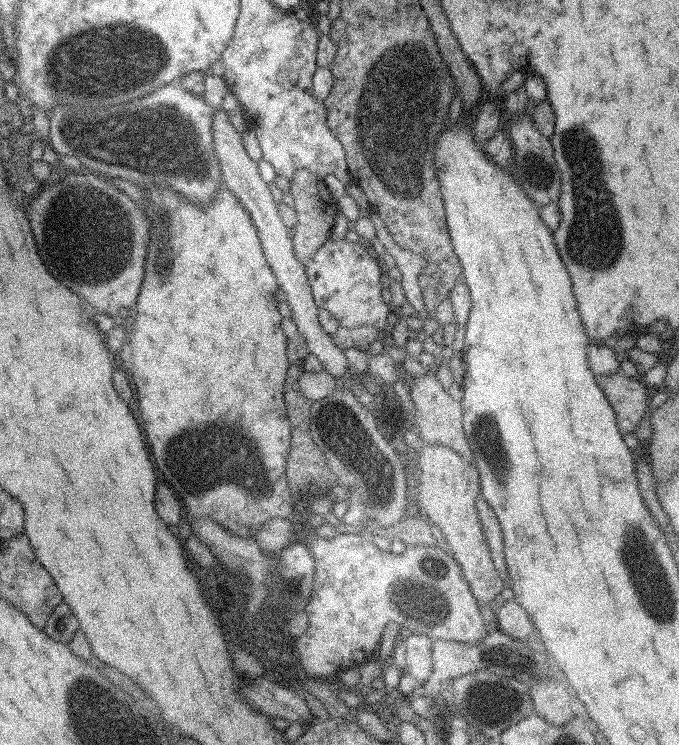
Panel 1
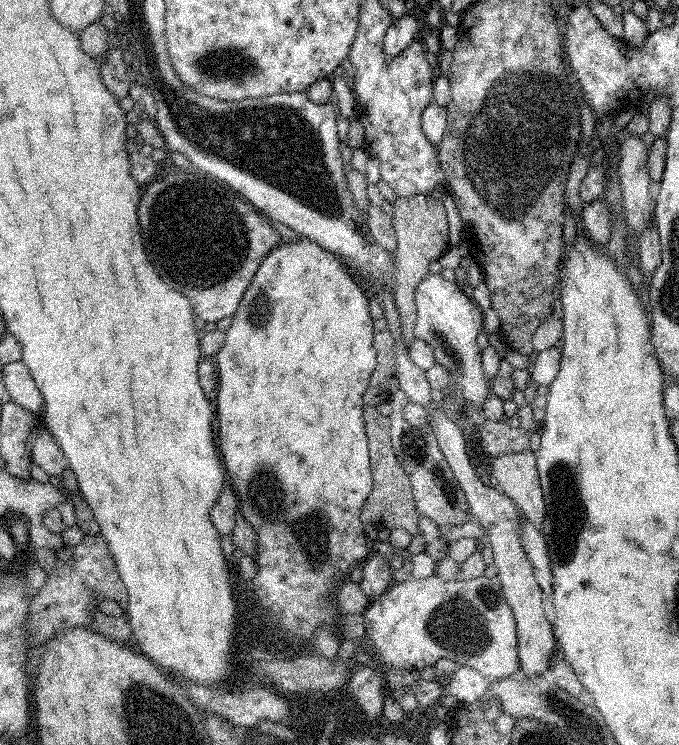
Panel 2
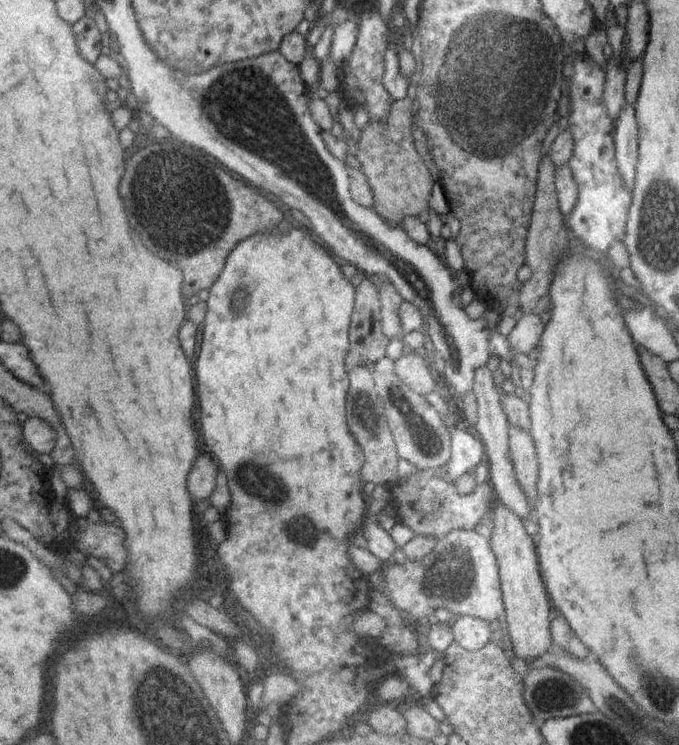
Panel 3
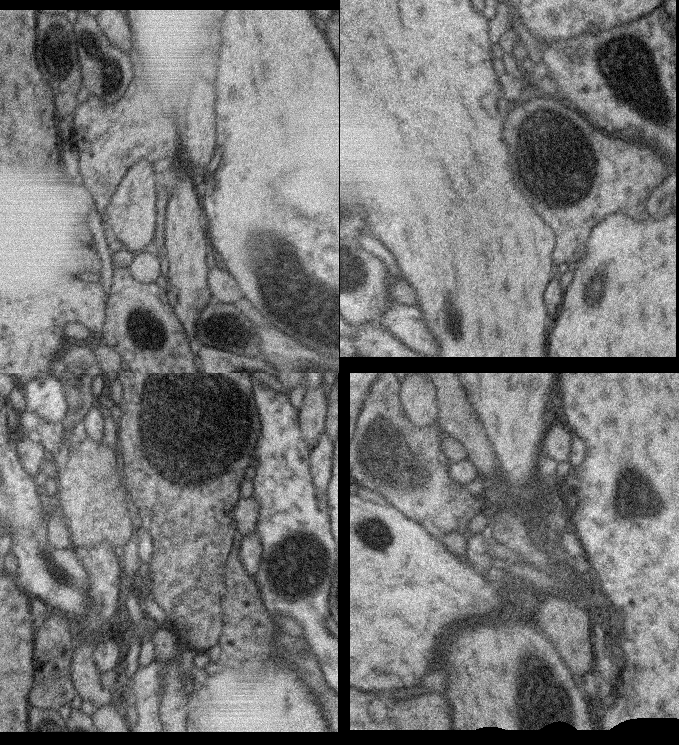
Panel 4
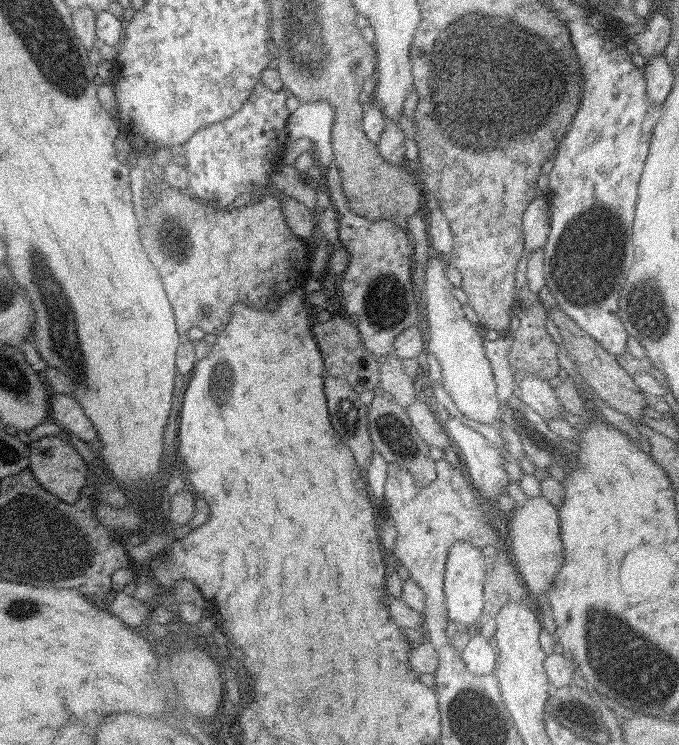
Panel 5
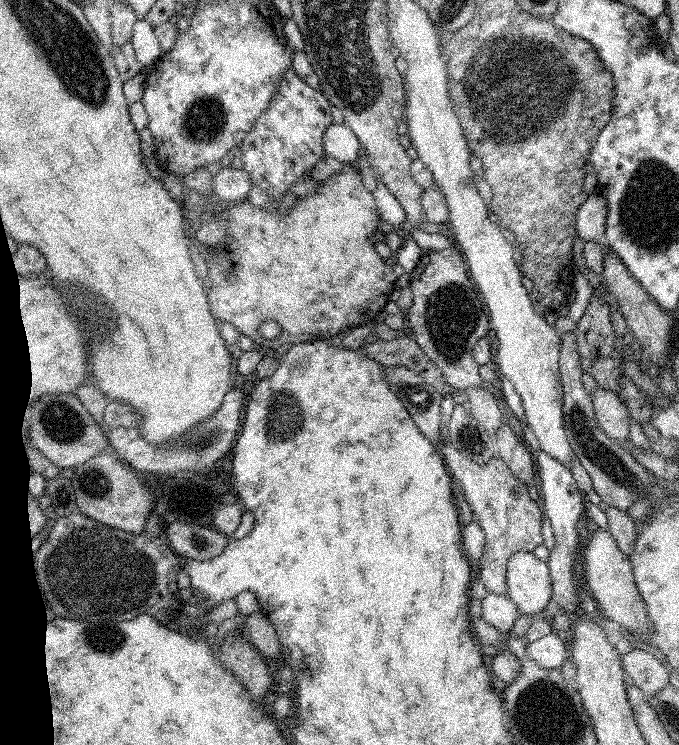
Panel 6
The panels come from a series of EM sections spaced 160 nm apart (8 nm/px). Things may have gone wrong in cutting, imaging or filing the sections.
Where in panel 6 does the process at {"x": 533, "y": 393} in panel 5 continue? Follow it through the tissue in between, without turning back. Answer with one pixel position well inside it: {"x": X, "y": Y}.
{"x": 612, "y": 416}

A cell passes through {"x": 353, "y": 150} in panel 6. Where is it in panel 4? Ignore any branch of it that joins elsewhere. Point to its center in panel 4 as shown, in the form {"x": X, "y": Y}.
{"x": 45, "y": 397}

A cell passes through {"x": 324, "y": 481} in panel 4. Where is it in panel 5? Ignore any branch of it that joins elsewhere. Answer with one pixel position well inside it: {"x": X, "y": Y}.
{"x": 660, "y": 78}

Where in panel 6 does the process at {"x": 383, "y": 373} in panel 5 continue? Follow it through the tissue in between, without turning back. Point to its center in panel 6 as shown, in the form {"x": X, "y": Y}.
{"x": 486, "y": 410}

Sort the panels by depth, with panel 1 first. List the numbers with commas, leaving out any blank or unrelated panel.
1, 2, 3, 4, 5, 6

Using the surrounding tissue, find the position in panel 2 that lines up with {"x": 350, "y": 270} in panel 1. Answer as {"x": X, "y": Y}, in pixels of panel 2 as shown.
{"x": 442, "y": 300}

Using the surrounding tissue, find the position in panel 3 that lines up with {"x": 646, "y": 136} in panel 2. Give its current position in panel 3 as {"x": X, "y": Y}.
{"x": 615, "y": 83}

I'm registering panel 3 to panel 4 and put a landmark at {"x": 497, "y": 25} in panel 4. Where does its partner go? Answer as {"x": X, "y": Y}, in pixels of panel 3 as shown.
{"x": 122, "y": 77}

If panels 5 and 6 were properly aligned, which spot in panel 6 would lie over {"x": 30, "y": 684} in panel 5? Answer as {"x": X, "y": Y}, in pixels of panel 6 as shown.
{"x": 104, "y": 716}

